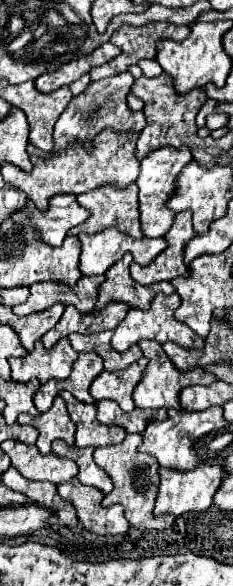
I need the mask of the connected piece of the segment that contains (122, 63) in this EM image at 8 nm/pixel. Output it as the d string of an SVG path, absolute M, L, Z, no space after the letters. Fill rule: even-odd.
M149 23L143 27L123 25L111 37L111 43L121 47L121 55L111 59L101 67L93 67L89 71L91 81L101 81L105 77L113 77L121 71L127 71L129 65L139 59L155 57L155 43L159 39L185 39L189 35L189 25L173 25L173 23Z

